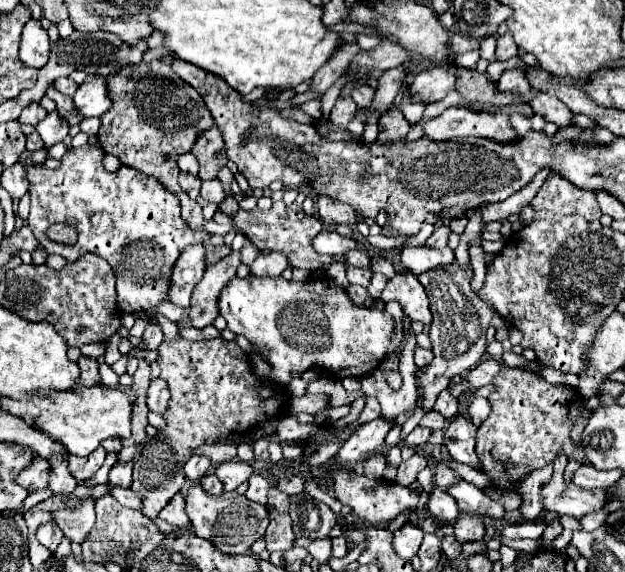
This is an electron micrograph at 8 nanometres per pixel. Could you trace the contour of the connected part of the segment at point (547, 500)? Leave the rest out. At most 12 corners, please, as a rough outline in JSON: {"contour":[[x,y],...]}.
{"contour":[[565,454],[541,488],[543,510],[583,518],[605,508],[605,490],[565,482]]}

